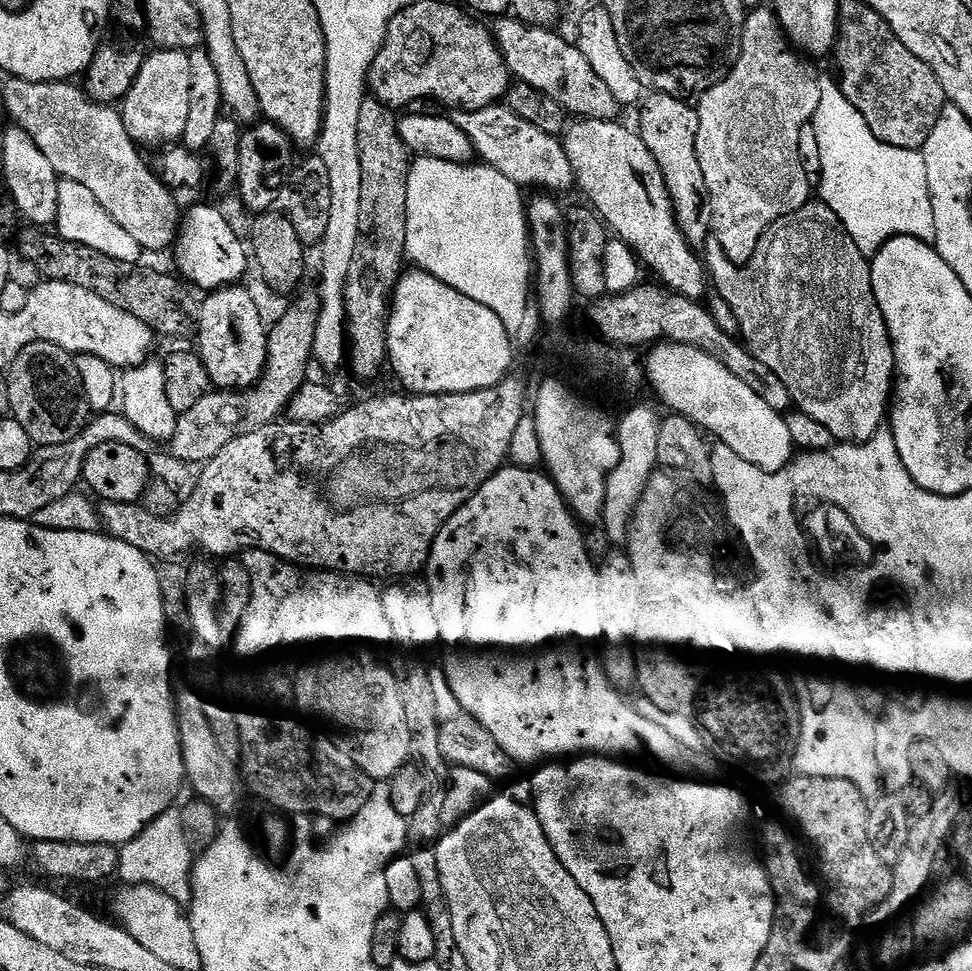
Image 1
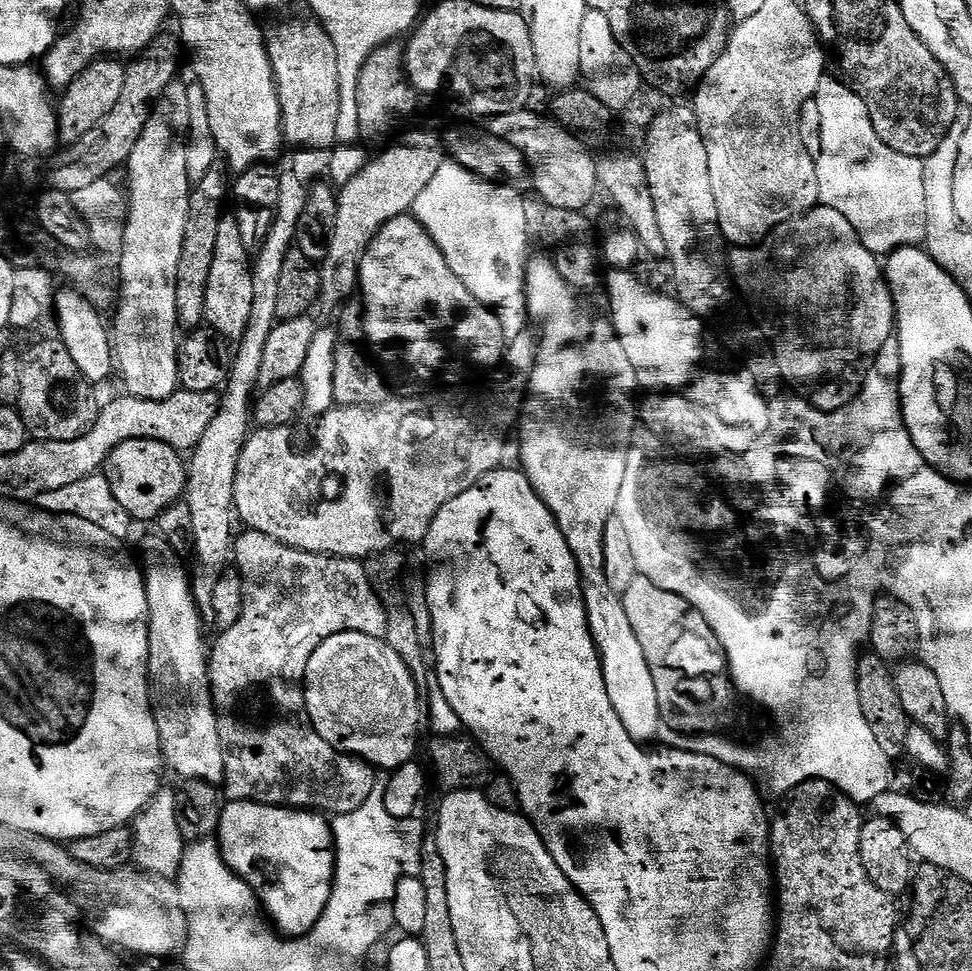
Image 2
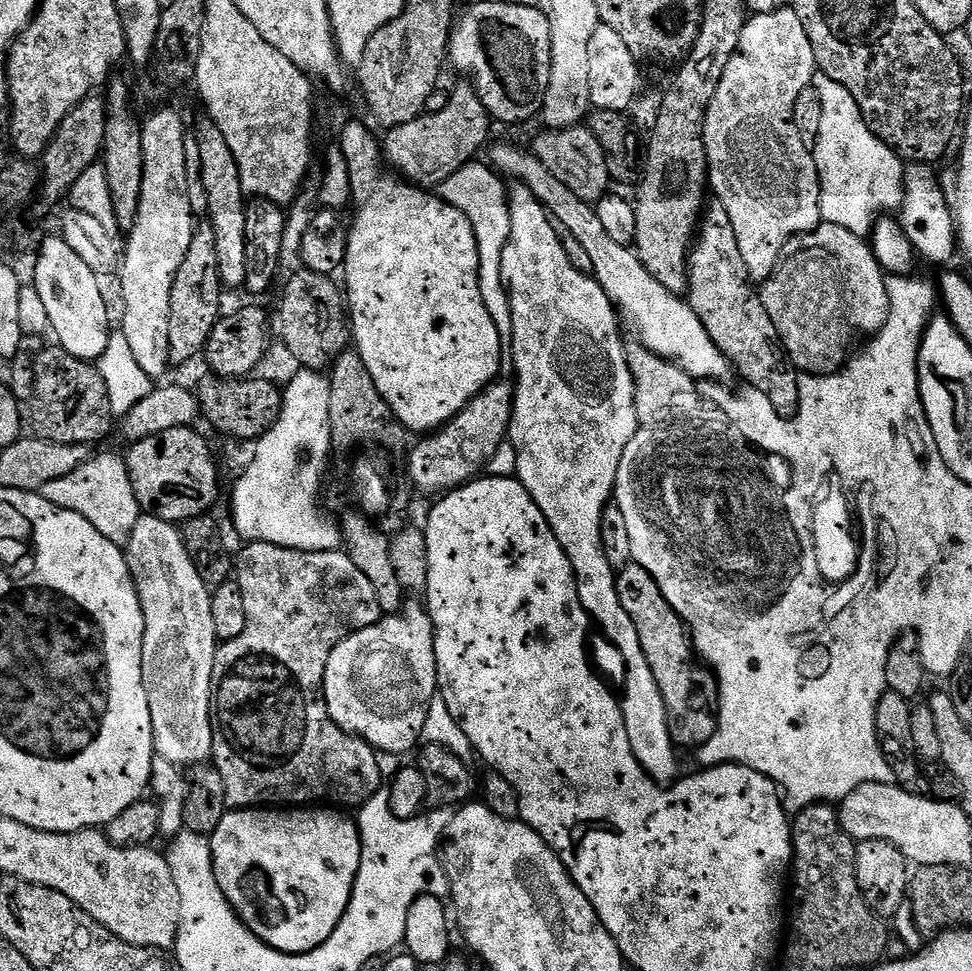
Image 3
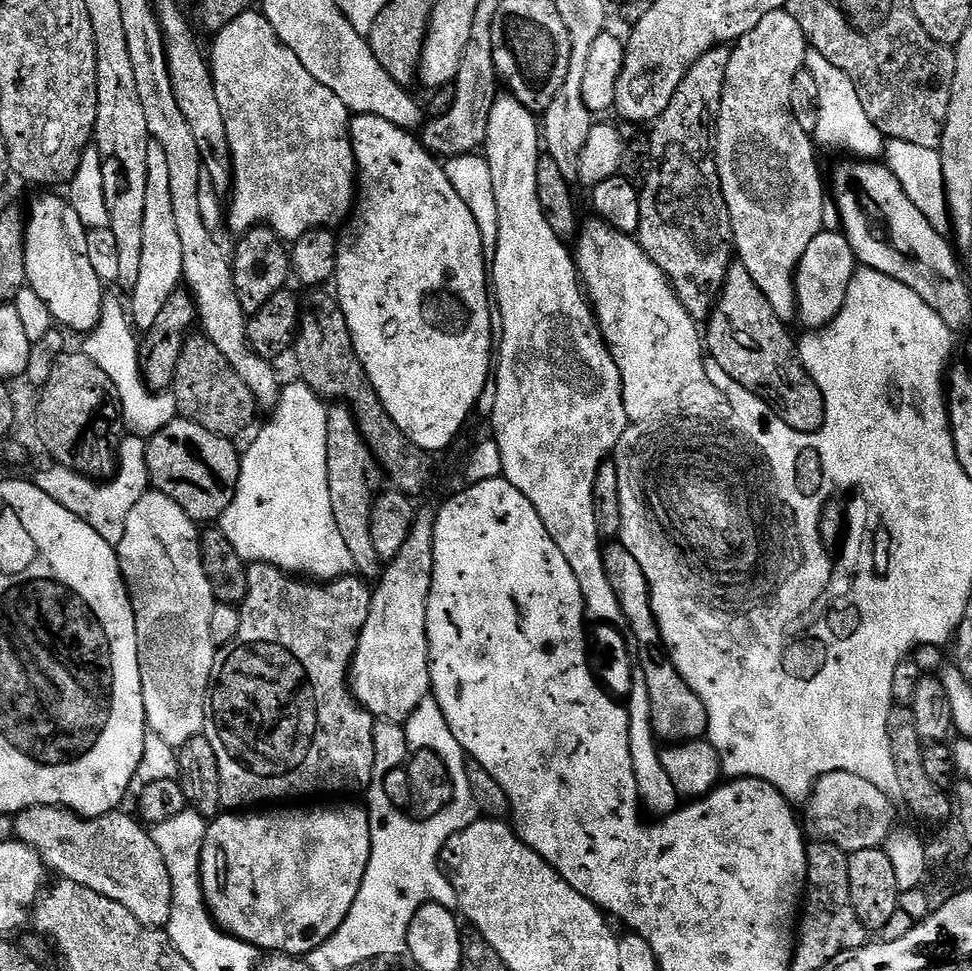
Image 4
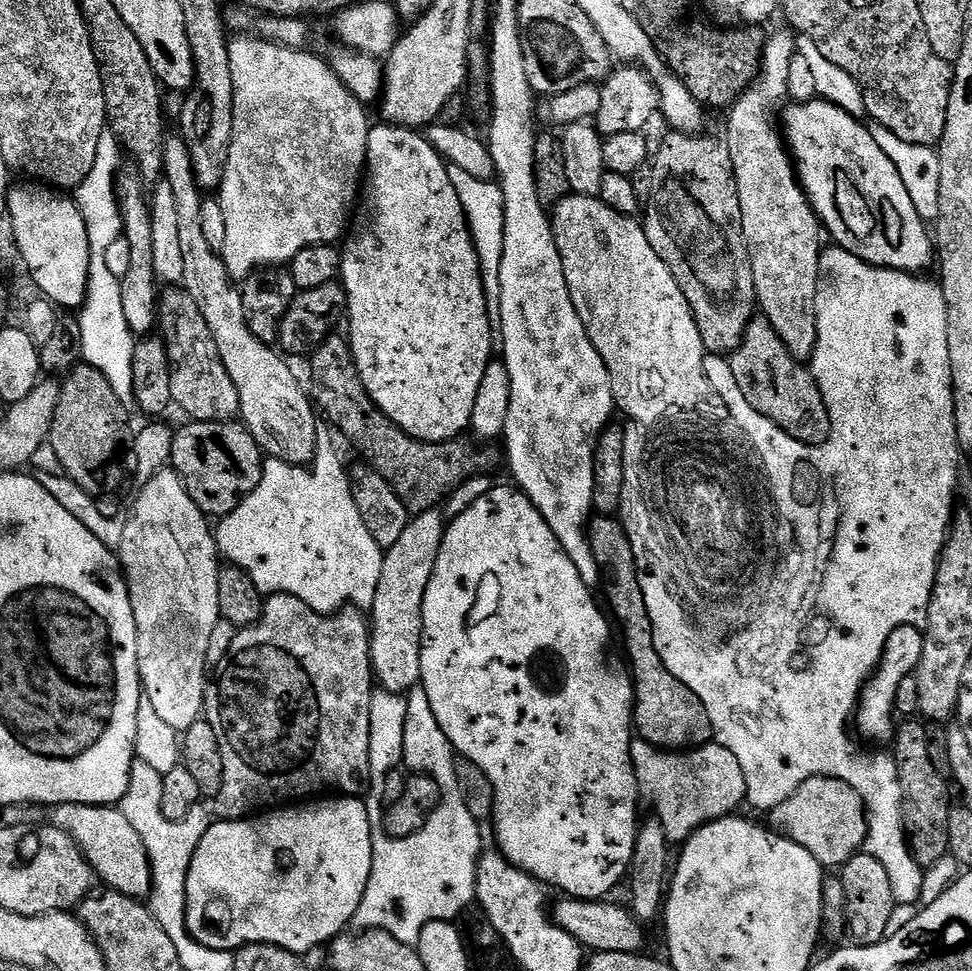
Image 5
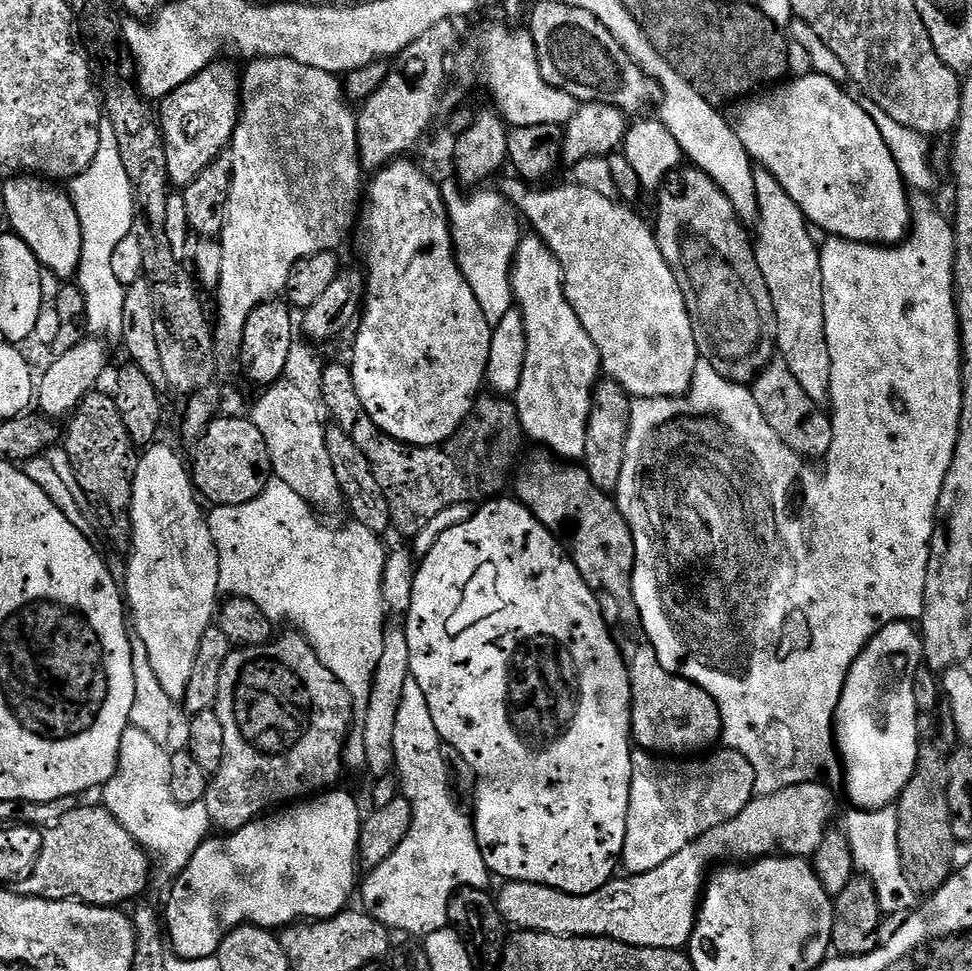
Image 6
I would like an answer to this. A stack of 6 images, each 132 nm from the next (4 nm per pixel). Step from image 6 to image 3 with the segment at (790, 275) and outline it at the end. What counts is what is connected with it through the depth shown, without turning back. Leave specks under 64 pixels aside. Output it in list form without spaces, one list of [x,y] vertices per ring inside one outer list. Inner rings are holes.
[[[795,7],[780,8],[777,12],[755,13],[745,23],[742,38],[738,42],[738,50],[734,58],[730,58],[730,66],[722,74],[718,82],[718,90],[714,90],[714,98],[706,110],[704,118],[704,149],[708,159],[708,183],[711,191],[716,191],[715,199],[724,207],[730,218],[730,226],[734,228],[734,238],[738,240],[738,250],[742,252],[742,262],[746,262],[746,270],[753,281],[763,282],[776,268],[778,258],[786,246],[786,242],[794,236],[801,236],[813,230],[822,223],[820,218],[820,175],[816,165],[813,149],[798,134],[798,126],[794,126],[794,101],[802,90],[812,87],[812,78],[817,75],[818,69],[814,50],[810,46],[810,38],[798,18]]]

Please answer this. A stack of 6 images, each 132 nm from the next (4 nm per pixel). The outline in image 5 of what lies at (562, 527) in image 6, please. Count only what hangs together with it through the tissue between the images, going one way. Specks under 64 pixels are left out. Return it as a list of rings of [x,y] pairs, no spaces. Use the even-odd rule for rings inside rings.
[[[597,515],[591,521],[588,529],[588,541],[594,550],[594,562],[598,562],[601,577],[612,583],[603,585],[603,588],[605,587],[604,596],[608,599],[609,606],[612,607],[611,615],[614,620],[614,615],[616,615],[616,620],[620,623],[620,632],[624,635],[624,648],[628,651],[628,664],[632,667],[630,679],[634,689],[634,728],[639,739],[646,741],[647,744],[653,744],[661,750],[687,750],[709,743],[713,739],[712,723],[706,714],[706,706],[702,706],[702,698],[698,698],[698,694],[694,694],[694,690],[690,690],[690,686],[678,682],[678,678],[674,678],[674,674],[670,674],[670,670],[666,670],[666,666],[654,646],[652,623],[650,614],[646,610],[646,598],[642,598],[642,586],[638,582],[634,550],[630,538],[624,532],[623,523],[611,516]]]

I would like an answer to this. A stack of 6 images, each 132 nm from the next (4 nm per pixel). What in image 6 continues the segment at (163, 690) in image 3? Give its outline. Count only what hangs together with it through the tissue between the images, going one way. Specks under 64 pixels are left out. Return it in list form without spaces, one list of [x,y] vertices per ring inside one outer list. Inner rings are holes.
[[[163,442],[147,445],[139,457],[132,495],[132,546],[126,556],[128,576],[122,588],[126,593],[131,627],[138,638],[142,638],[146,654],[150,654],[150,666],[154,666],[159,685],[173,702],[180,702],[186,692],[186,682],[190,682],[190,673],[194,670],[194,658],[198,656],[202,634],[213,627],[218,612],[216,596],[221,595],[218,586],[218,550],[210,534],[205,509],[200,509],[201,501],[185,457],[183,460],[170,445]]]

